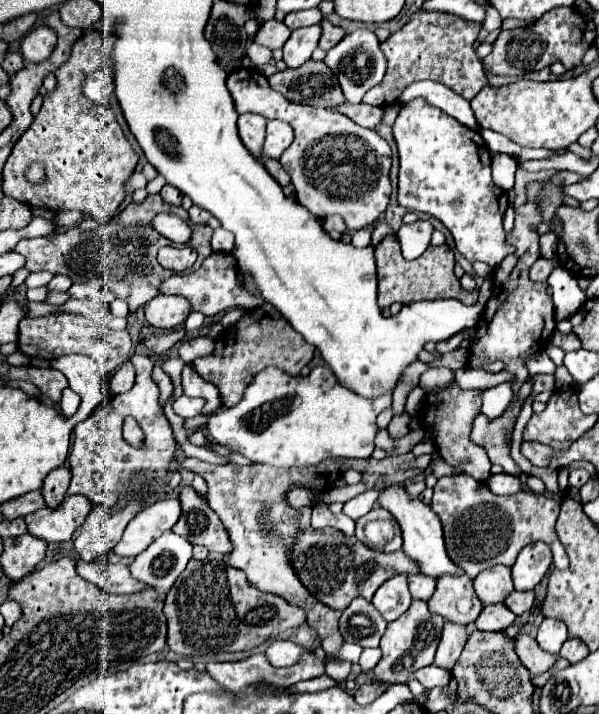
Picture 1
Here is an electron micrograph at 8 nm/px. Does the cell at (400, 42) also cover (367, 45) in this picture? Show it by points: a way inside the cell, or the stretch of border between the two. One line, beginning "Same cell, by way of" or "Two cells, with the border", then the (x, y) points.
Two cells, with the border (362, 103), (366, 92), (369, 92), (376, 84), (379, 84), (386, 73), (387, 60), (382, 50), (380, 50), (381, 43)

